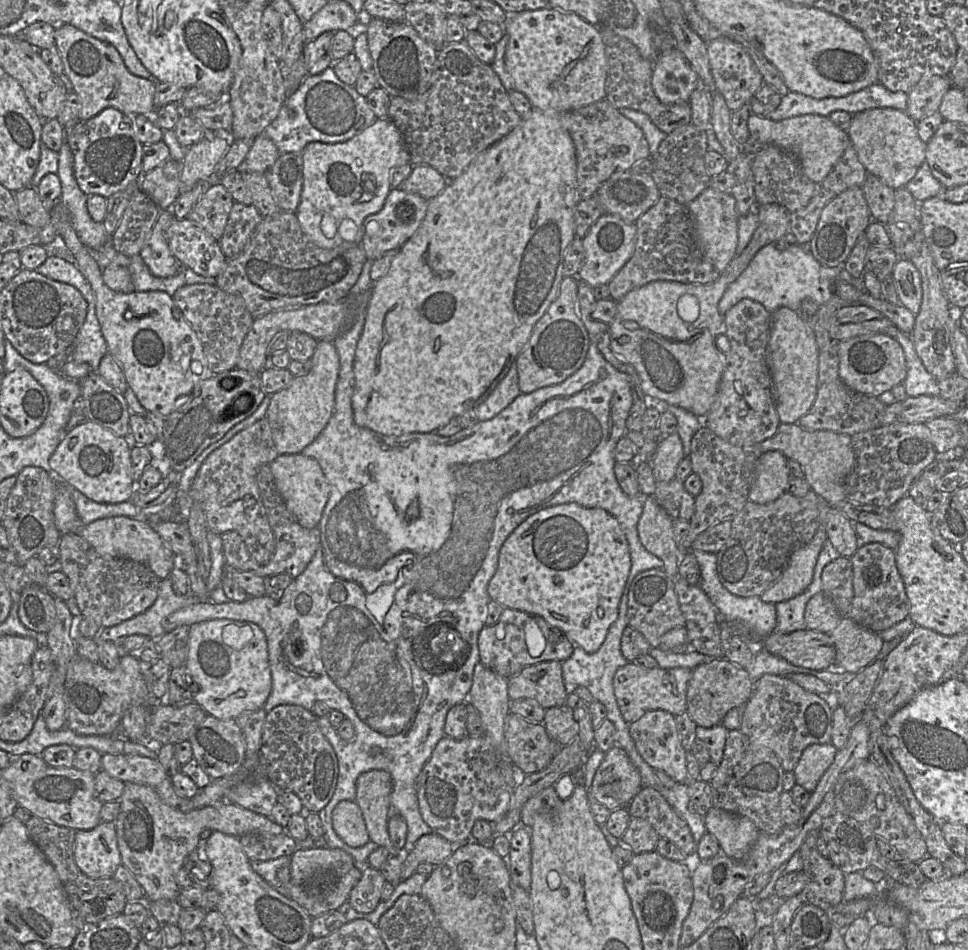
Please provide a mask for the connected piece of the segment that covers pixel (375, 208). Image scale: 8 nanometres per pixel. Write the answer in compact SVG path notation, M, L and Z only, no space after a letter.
M385 117L383 119L376 119L371 126L345 142L311 142L304 148L301 153L301 157L303 160L304 180L300 203L295 214L300 224L300 227L304 234L307 236L307 238L312 241L316 246L323 249L348 249L351 247L355 247L356 245L361 245L361 240L363 237L363 221L367 216L375 214L382 209L384 202L390 190L392 189L390 184L390 177L393 169L410 163L410 155L406 149L403 138L396 126L388 119L388 117Z

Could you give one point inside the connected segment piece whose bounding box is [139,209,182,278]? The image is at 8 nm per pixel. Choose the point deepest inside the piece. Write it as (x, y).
(156, 254)

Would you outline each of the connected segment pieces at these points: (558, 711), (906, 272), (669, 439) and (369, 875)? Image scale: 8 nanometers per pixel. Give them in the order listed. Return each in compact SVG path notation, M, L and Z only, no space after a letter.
M566 704L546 709L543 725L548 735L563 746L569 745L579 733L572 709Z
M904 257L898 258L891 276L895 282L900 304L915 316L922 301L921 277L917 268Z
M676 432L661 436L651 461L655 481L668 482L674 479L677 467L684 457L683 444Z
M365 867L361 878L350 892L349 904L360 913L371 913L381 902L381 893L386 880L382 874L372 868Z

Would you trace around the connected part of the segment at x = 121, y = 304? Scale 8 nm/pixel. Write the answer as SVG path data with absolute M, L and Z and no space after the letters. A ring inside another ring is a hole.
M70 222L61 224L61 236L74 258L73 264L86 278L94 292L96 316L107 343L108 353L120 364L128 386L145 410L167 417L183 399L189 397L197 390L201 382L214 375L208 367L201 342L196 333L174 303L173 297L166 292L134 291L131 293L118 293L111 290L104 283L102 269L90 255L90 249L80 241ZM128 309L136 315L131 320L127 320L124 317L124 313Z

